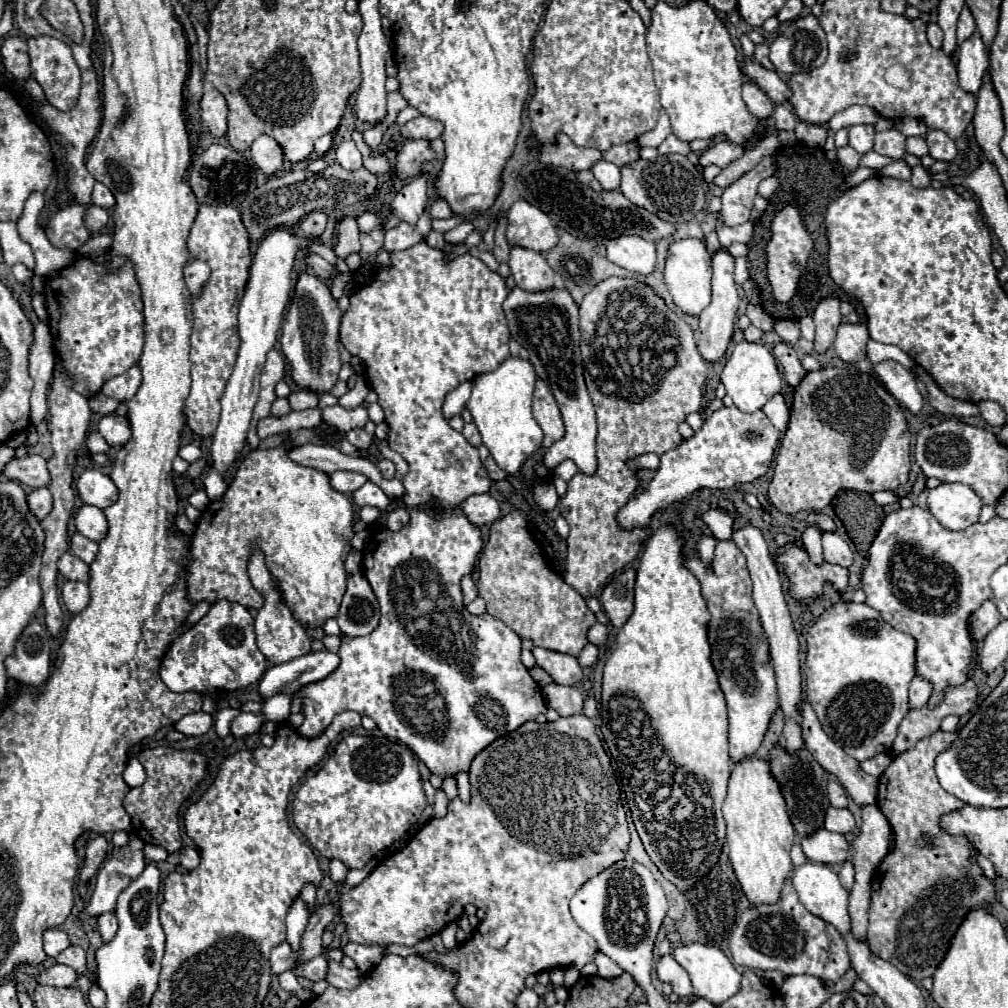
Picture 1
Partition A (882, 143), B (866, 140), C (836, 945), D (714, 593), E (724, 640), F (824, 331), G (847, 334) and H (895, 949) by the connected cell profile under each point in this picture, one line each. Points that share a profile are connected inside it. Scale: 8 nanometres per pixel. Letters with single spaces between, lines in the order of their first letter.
A
B
C
D E
F
G
H

